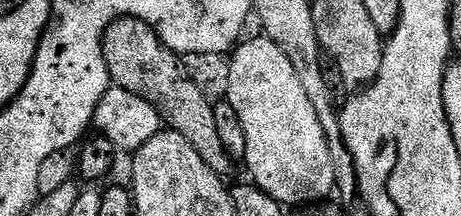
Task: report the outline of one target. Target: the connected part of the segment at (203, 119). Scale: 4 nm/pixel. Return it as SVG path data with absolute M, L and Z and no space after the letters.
M125 17L113 21L103 35L103 52L112 84L149 101L164 124L170 130L181 133L181 137L185 137L185 141L197 149L197 157L201 157L201 161L205 161L215 175L227 177L233 161L217 133L217 121L213 117L215 103L190 77L186 62L181 61L180 56L159 40L146 19Z

